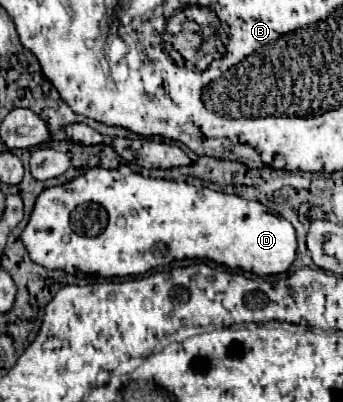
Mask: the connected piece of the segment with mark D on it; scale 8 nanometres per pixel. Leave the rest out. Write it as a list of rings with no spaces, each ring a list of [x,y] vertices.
[[[90,169],[66,185],[44,189],[26,229],[22,243],[34,263],[48,269],[76,271],[112,279],[128,275],[144,275],[146,271],[168,265],[180,259],[212,259],[232,269],[252,271],[254,275],[280,275],[286,273],[296,259],[296,231],[290,221],[273,215],[258,201],[246,201],[238,195],[226,195],[212,189],[198,189],[182,181],[164,181],[144,177],[140,173],[122,175],[118,169]]]

